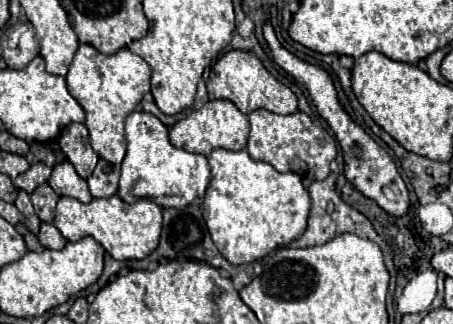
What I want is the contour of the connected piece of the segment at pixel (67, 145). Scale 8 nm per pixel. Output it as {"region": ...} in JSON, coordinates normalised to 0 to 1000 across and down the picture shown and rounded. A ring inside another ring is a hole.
{"region":[[[152,380],[152,392],[143,392],[130,417],[130,454],[161,503],[174,546],[192,552],[205,534],[219,485],[196,448],[196,410],[183,380]]]}

